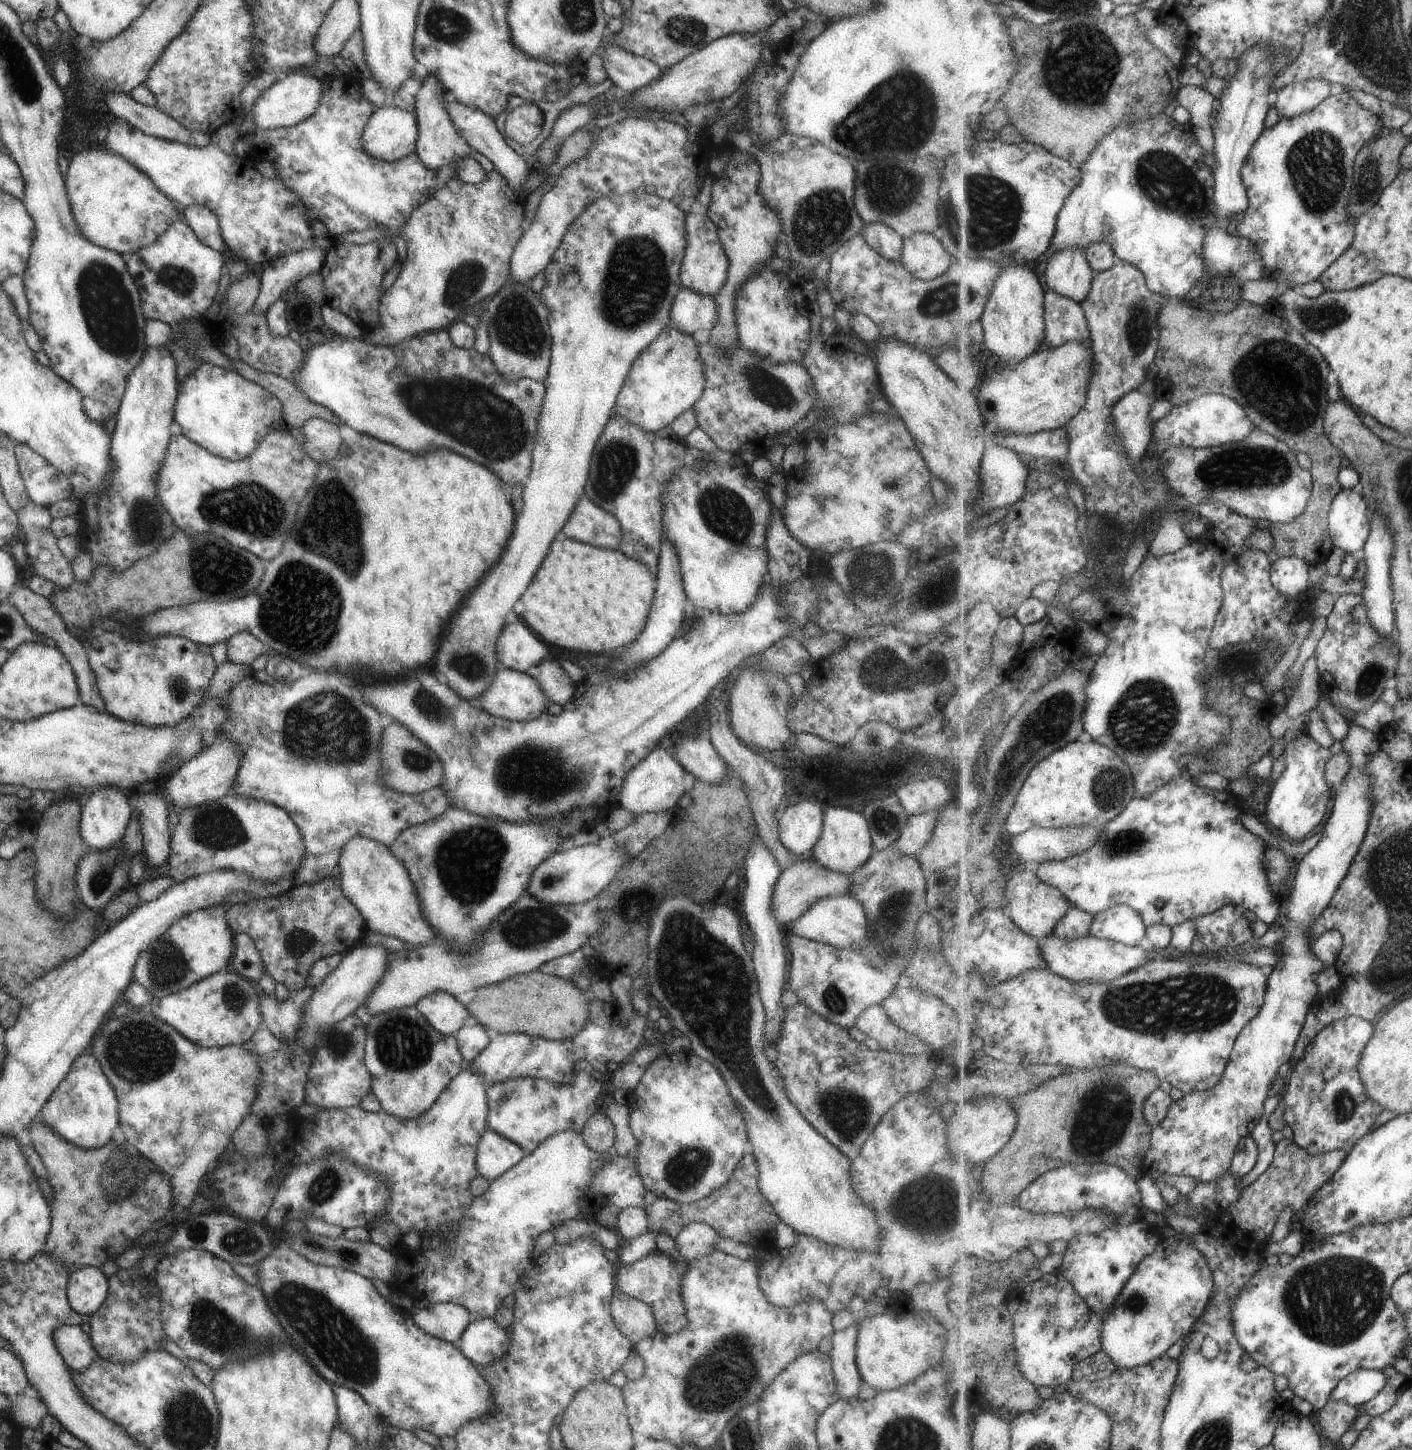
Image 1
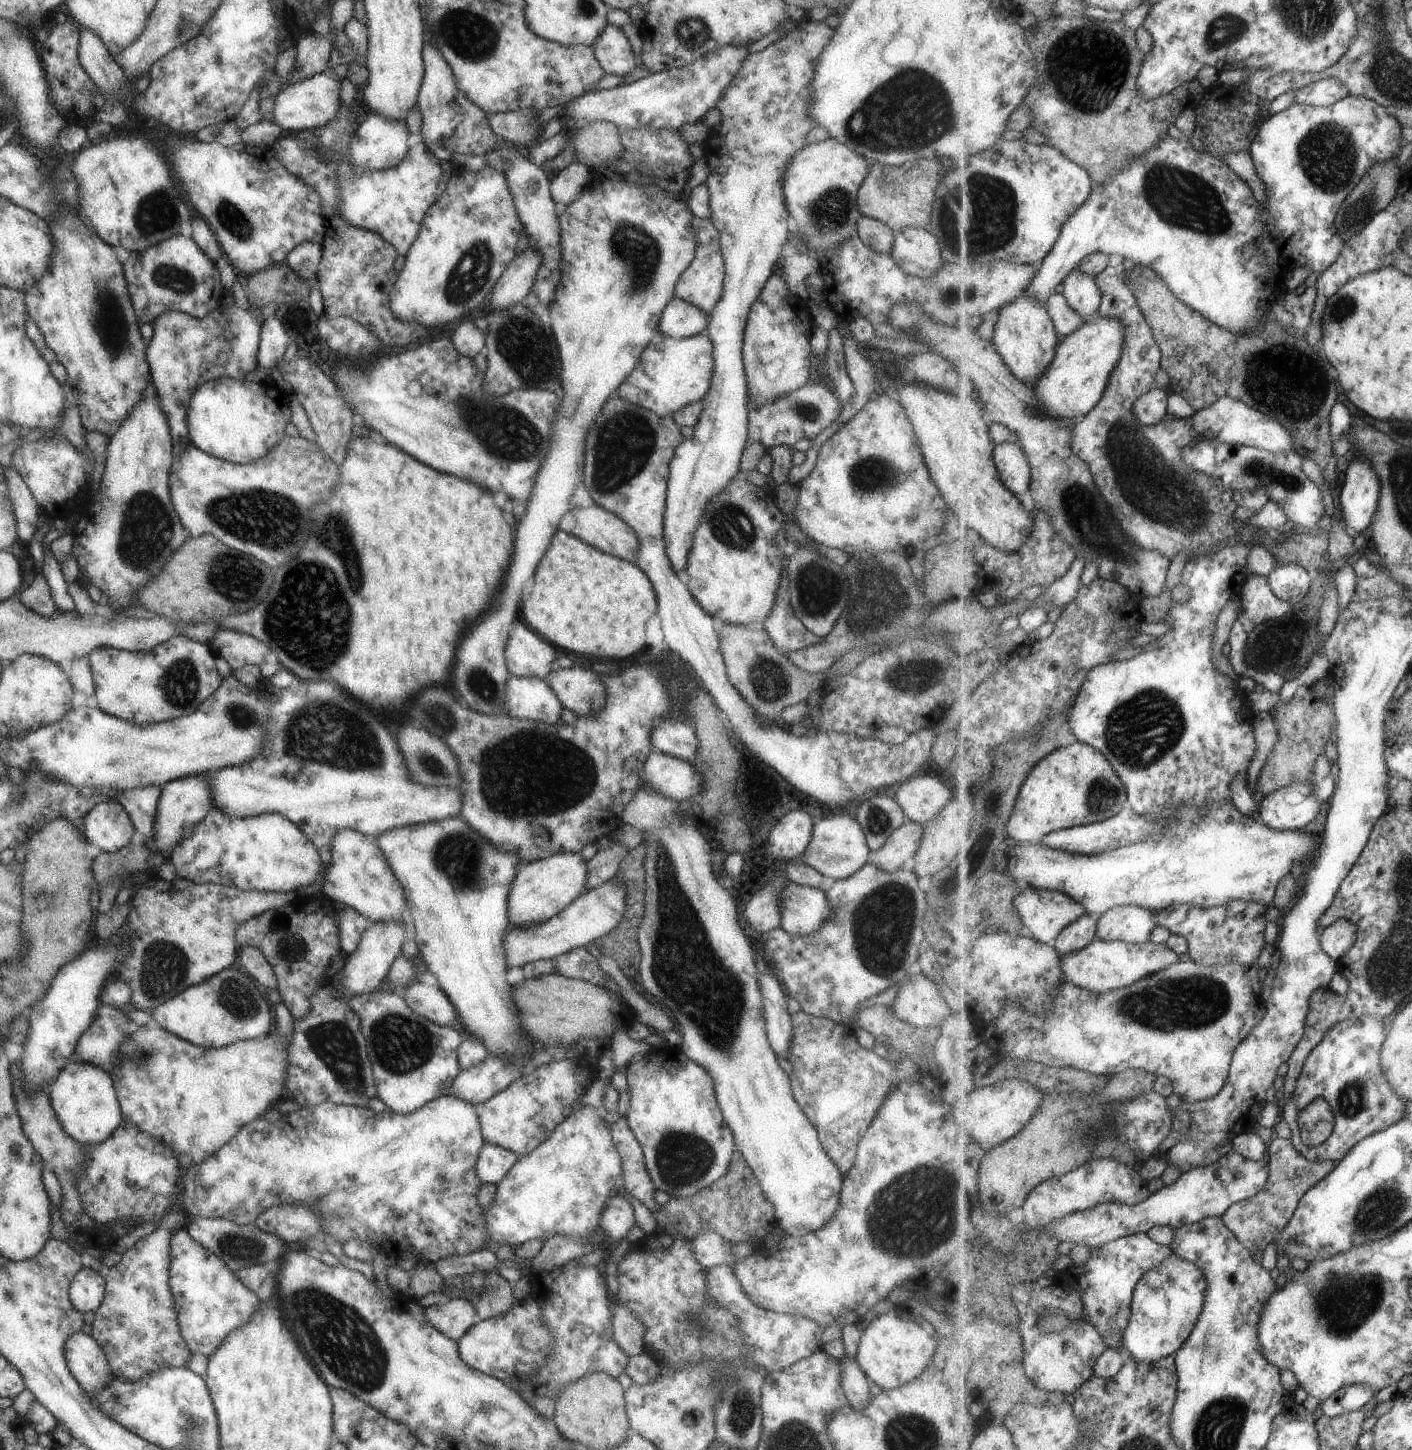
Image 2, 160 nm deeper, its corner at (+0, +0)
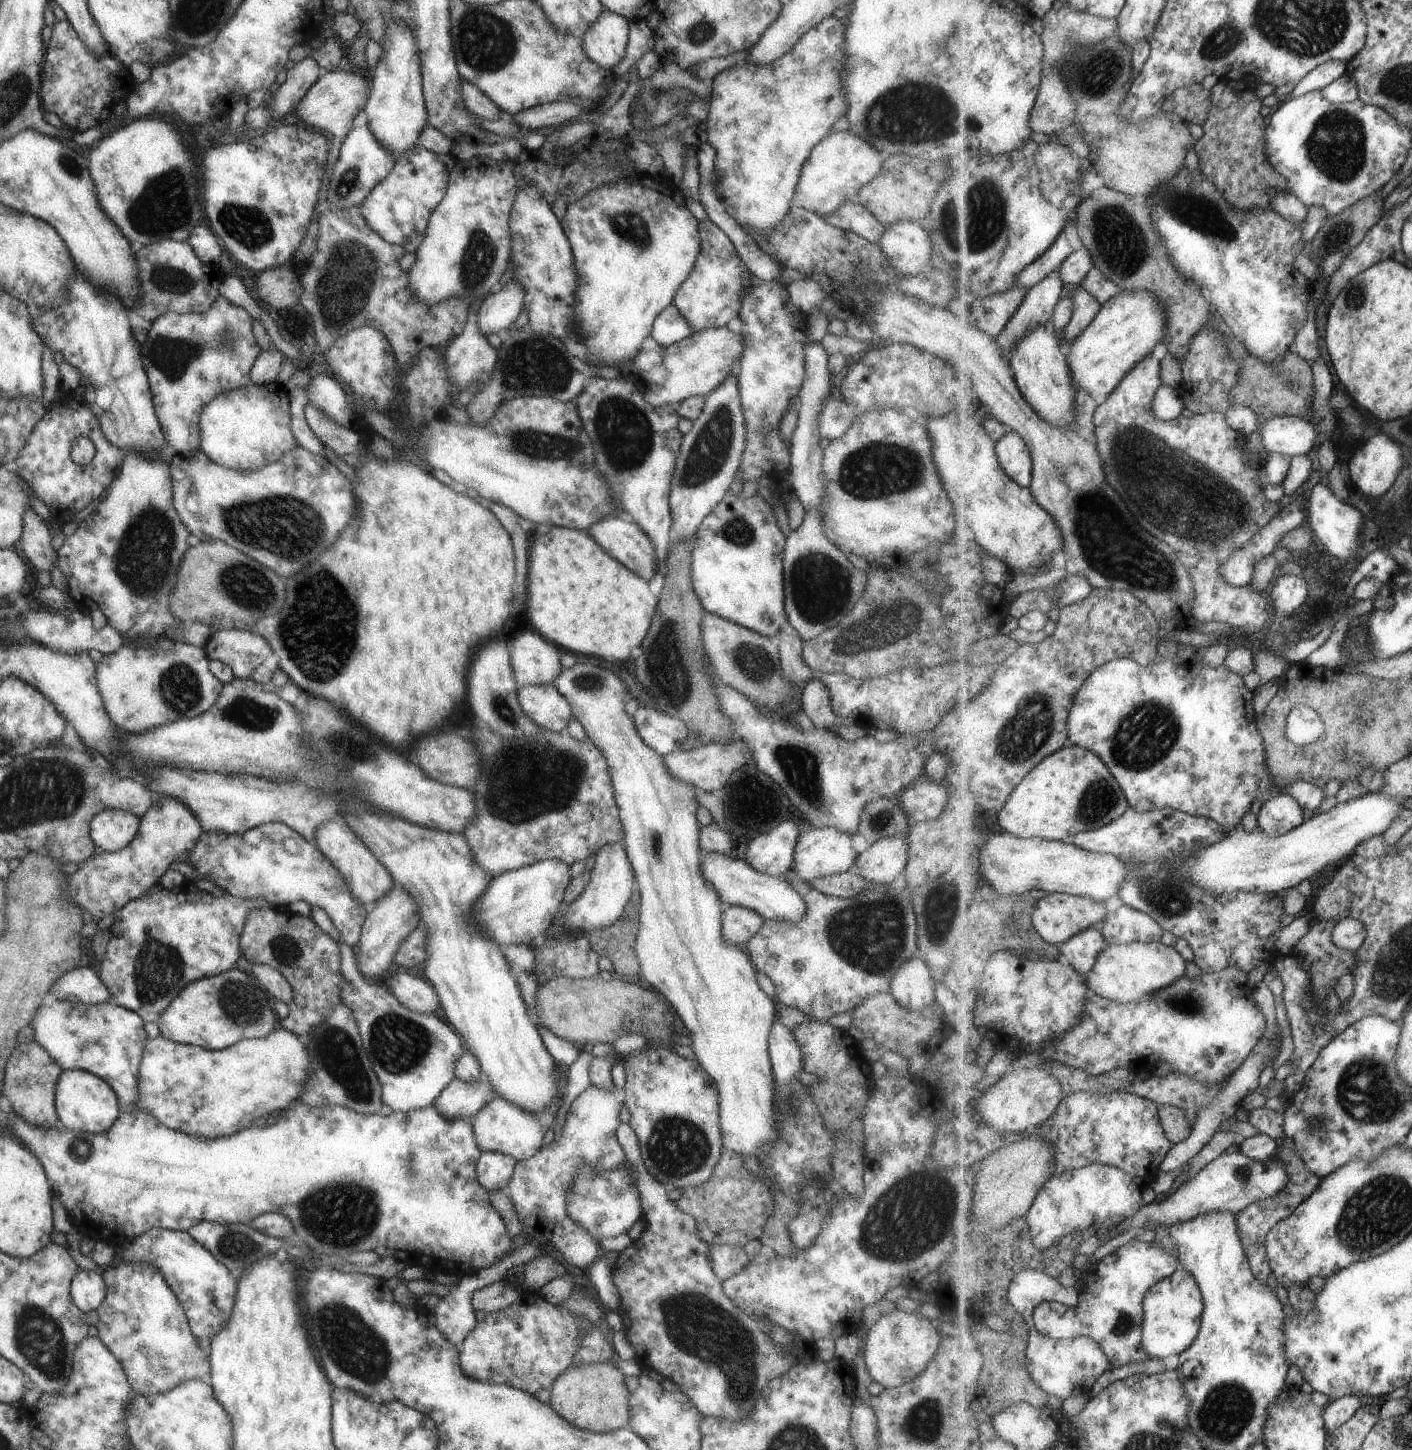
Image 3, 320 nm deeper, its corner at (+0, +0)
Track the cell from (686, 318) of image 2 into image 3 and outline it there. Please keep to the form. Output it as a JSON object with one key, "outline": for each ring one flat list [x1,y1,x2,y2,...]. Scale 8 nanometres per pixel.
{"outline":[[673,304,663,308,653,320,650,330,651,338,660,346,670,346,691,334,691,326,677,312]]}

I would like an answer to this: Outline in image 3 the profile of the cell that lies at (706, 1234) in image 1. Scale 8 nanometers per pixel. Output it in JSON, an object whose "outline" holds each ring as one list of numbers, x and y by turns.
{"outline":[[711,1244,707,1252,713,1274,722,1281,739,1272,749,1262,749,1256,745,1254,743,1248,733,1244]]}

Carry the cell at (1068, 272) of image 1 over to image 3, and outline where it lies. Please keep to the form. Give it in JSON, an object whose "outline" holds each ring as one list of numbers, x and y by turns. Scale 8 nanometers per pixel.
{"outline":[[1077,285,1073,293,1074,317,1071,324,1061,333,1063,341,1066,343,1073,342,1077,336,1083,334,1083,330,1095,320,1102,310,1099,300,1082,285]]}

